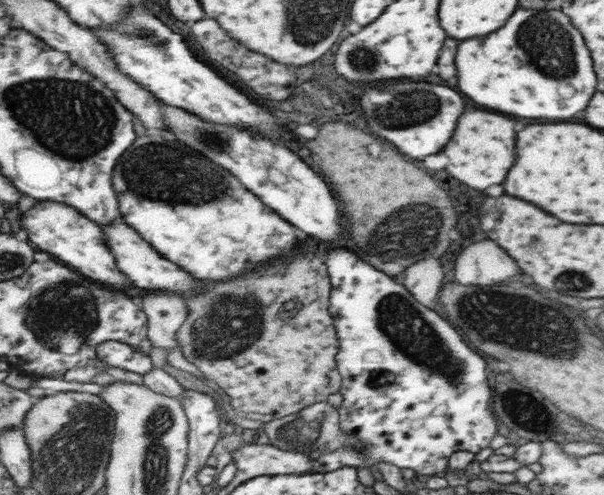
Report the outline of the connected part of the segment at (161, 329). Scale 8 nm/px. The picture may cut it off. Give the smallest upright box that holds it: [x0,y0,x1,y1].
[139,293,191,353]

